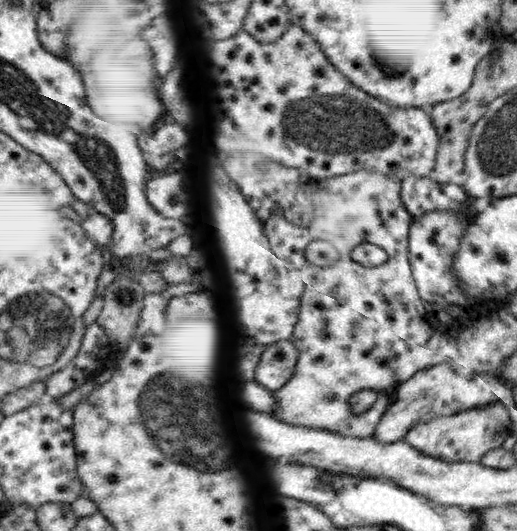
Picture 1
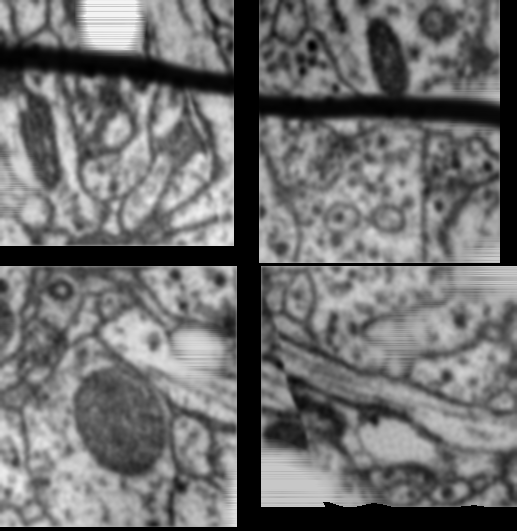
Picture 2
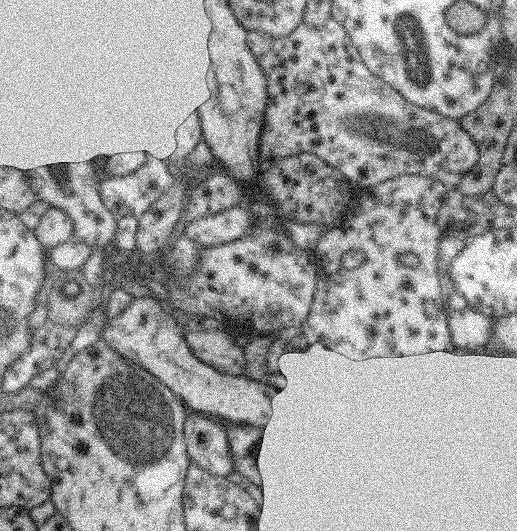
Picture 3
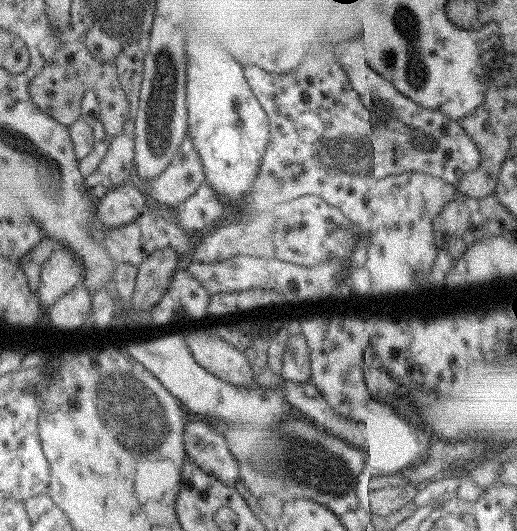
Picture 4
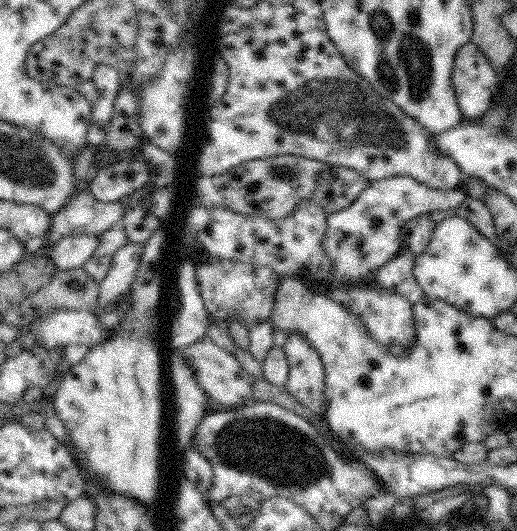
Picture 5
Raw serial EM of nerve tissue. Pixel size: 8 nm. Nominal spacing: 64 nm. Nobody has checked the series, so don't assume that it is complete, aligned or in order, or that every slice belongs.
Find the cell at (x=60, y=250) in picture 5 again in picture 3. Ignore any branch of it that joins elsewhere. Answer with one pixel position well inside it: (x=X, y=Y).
(x=73, y=256)

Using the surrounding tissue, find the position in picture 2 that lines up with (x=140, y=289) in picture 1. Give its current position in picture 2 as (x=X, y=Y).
(x=79, y=286)

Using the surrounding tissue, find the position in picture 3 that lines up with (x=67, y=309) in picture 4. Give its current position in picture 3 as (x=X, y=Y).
(x=65, y=252)

